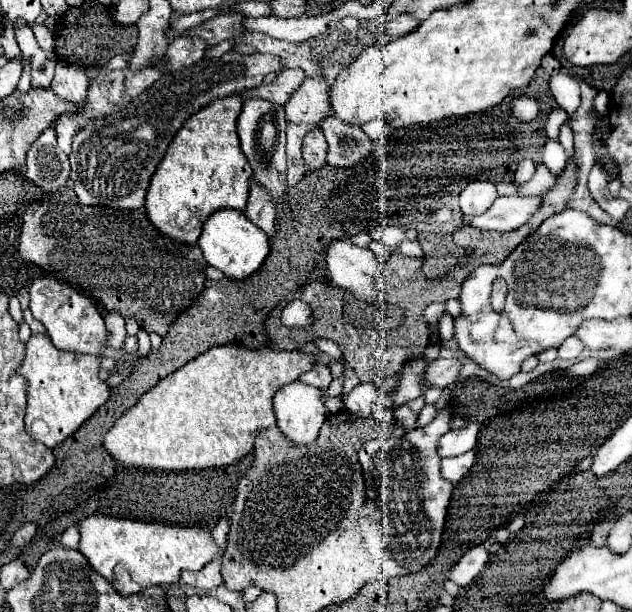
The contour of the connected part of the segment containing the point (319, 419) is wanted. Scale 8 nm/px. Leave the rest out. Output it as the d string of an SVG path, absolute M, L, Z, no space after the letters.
M302 381L278 389L274 411L280 433L296 447L312 447L328 415L322 393L306 387Z

